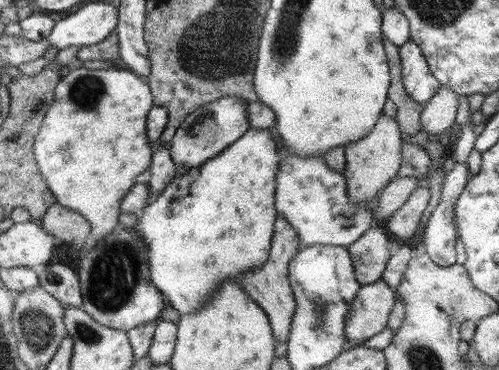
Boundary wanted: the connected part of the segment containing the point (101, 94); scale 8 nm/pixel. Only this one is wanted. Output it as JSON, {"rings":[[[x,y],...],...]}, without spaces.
{"rings":[[[82,65],[61,78],[55,87],[55,96],[42,120],[35,139],[33,152],[57,202],[82,215],[91,226],[91,241],[108,238],[120,227],[120,202],[130,188],[136,185],[136,177],[151,164],[153,149],[147,140],[148,112],[155,105],[149,83],[134,72],[117,69],[88,69]]]}

